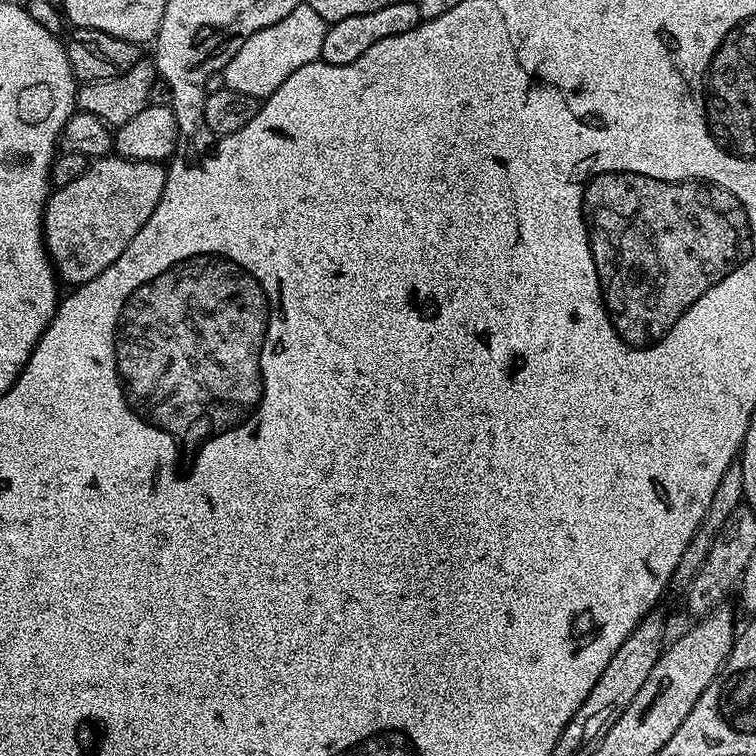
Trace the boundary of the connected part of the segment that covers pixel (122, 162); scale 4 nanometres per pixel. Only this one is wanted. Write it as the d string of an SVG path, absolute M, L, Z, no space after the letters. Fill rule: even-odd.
M109 154L93 159L85 172L74 182L59 185L49 195L44 208L44 247L55 267L56 275L68 286L79 286L102 276L108 266L116 261L123 252L128 251L134 234L151 220L162 190L166 186L166 168L154 160L129 160L126 156Z

